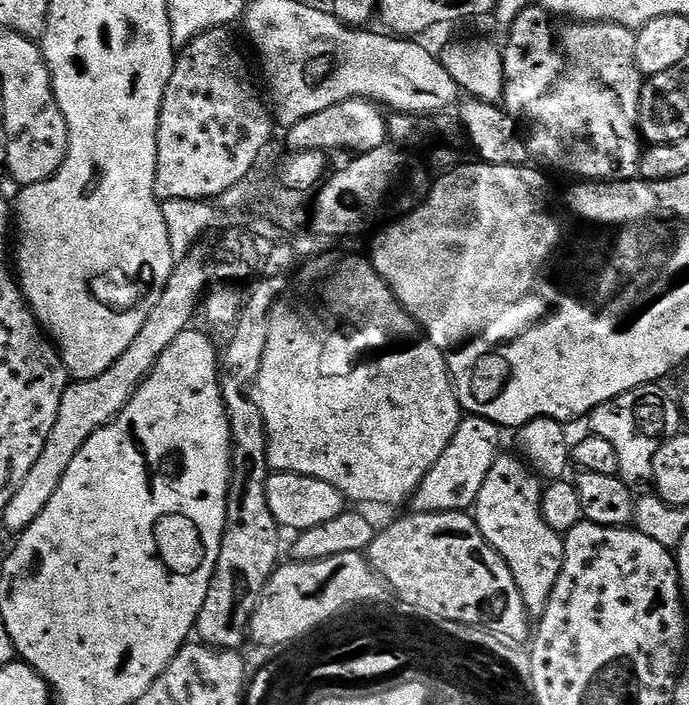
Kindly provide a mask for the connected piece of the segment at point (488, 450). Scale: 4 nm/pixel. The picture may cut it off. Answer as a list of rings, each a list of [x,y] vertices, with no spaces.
[[[465,415],[450,446],[442,450],[442,458],[438,458],[426,478],[422,478],[410,501],[411,507],[417,512],[468,512],[475,505],[482,482],[486,482],[486,474],[490,474],[490,466],[494,466],[498,455],[495,440],[500,435],[500,425],[481,416]]]

